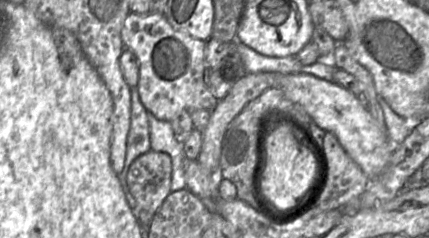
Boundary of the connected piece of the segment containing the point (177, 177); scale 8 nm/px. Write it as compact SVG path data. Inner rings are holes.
M148 112L151 150L167 153L171 158L171 192L186 188L183 143L176 140L169 121L159 120Z

